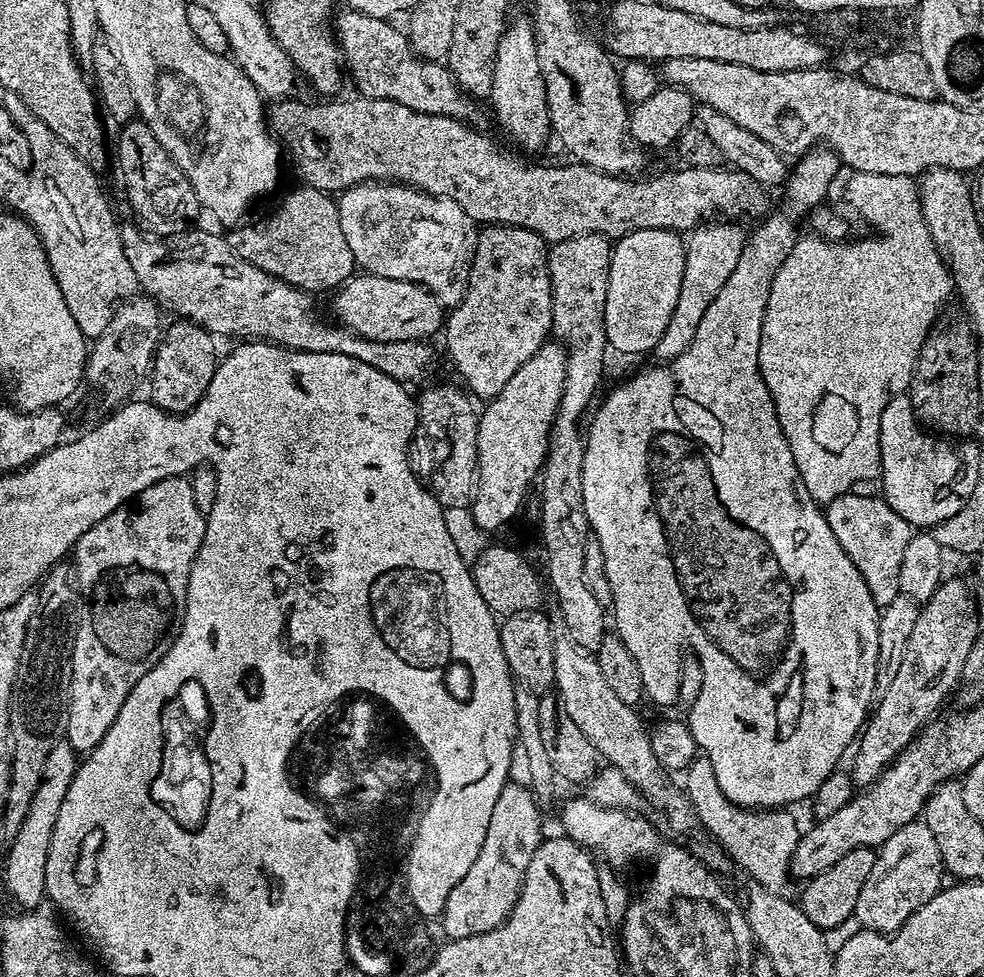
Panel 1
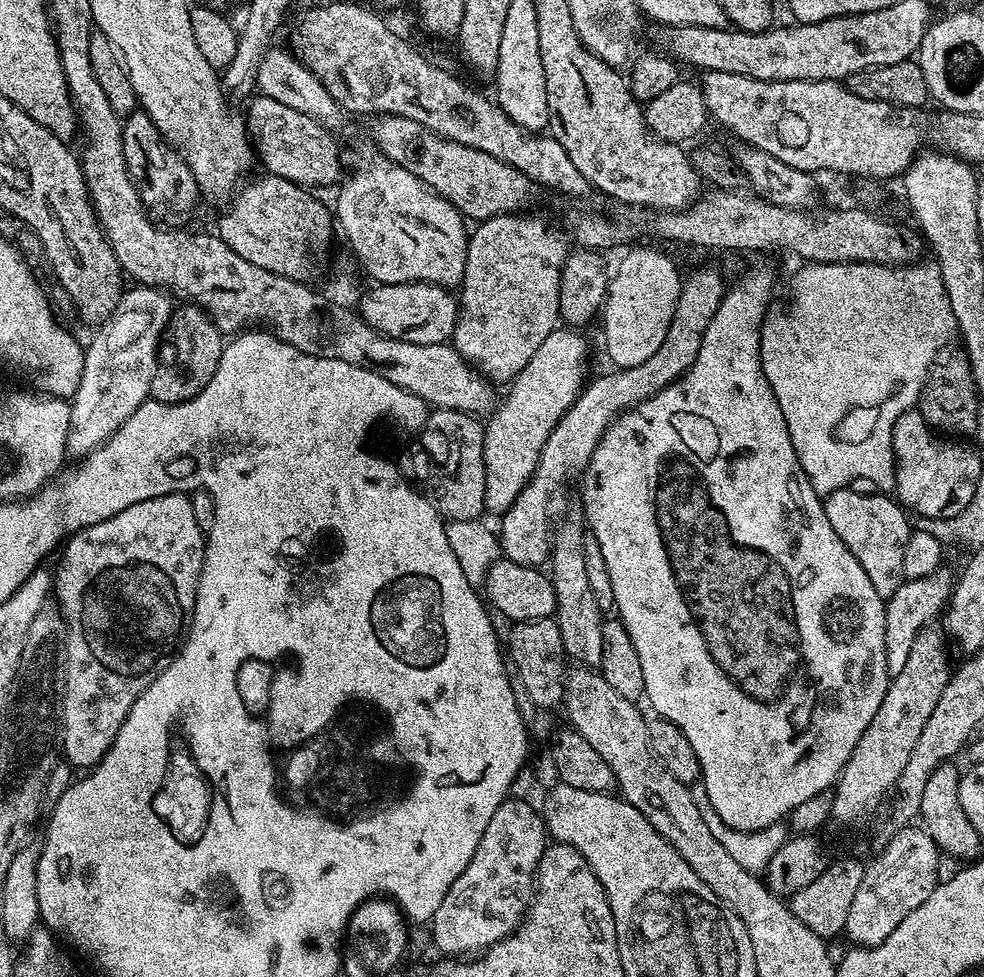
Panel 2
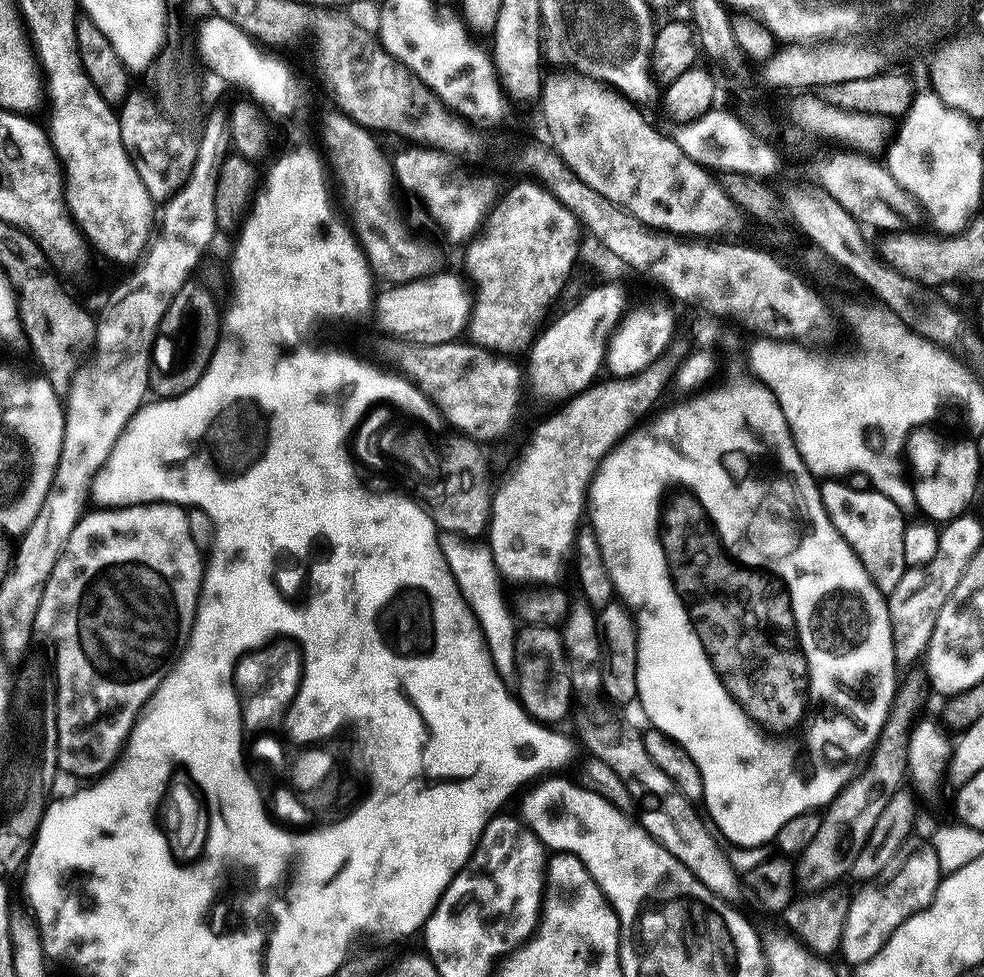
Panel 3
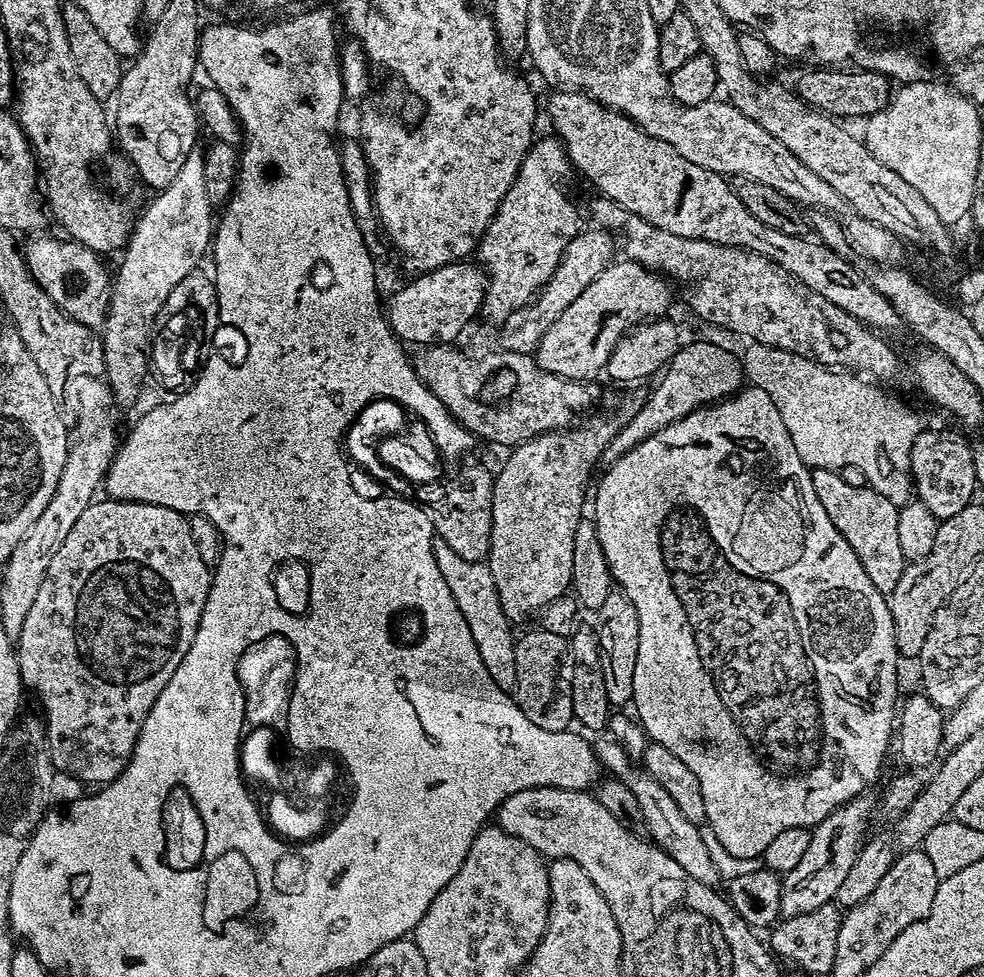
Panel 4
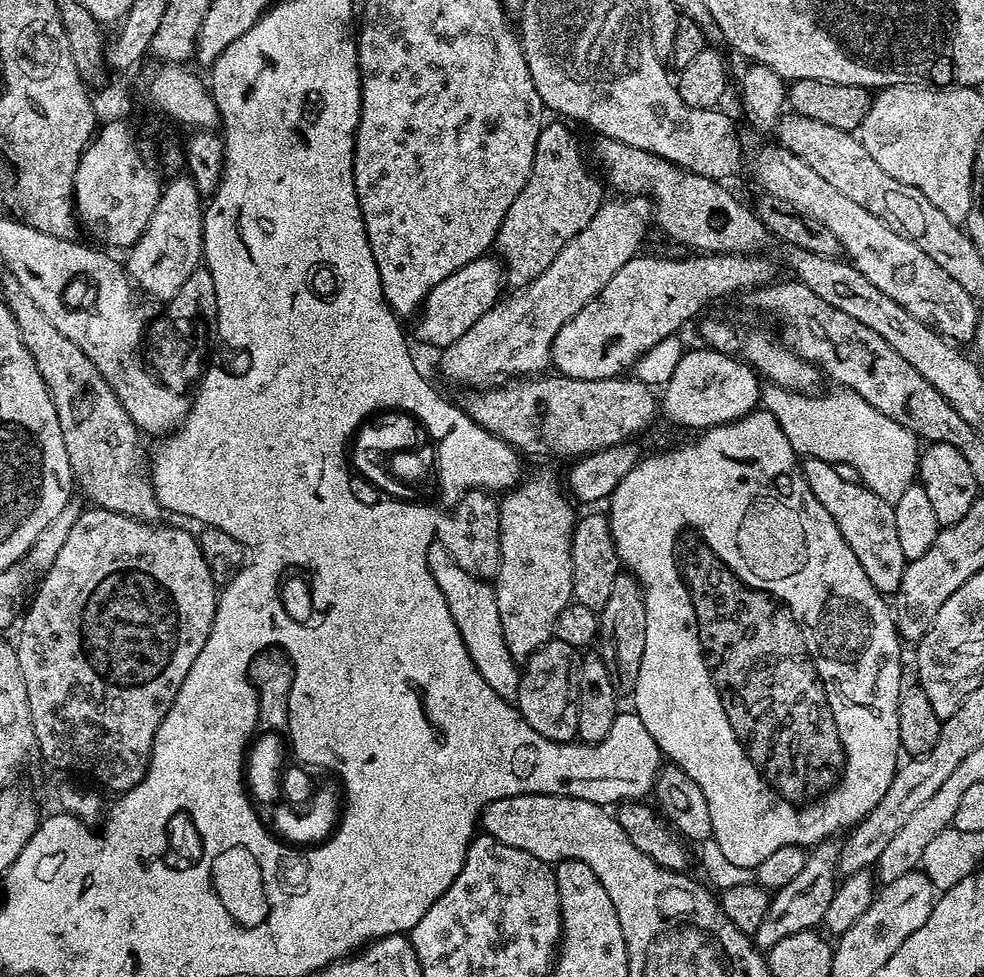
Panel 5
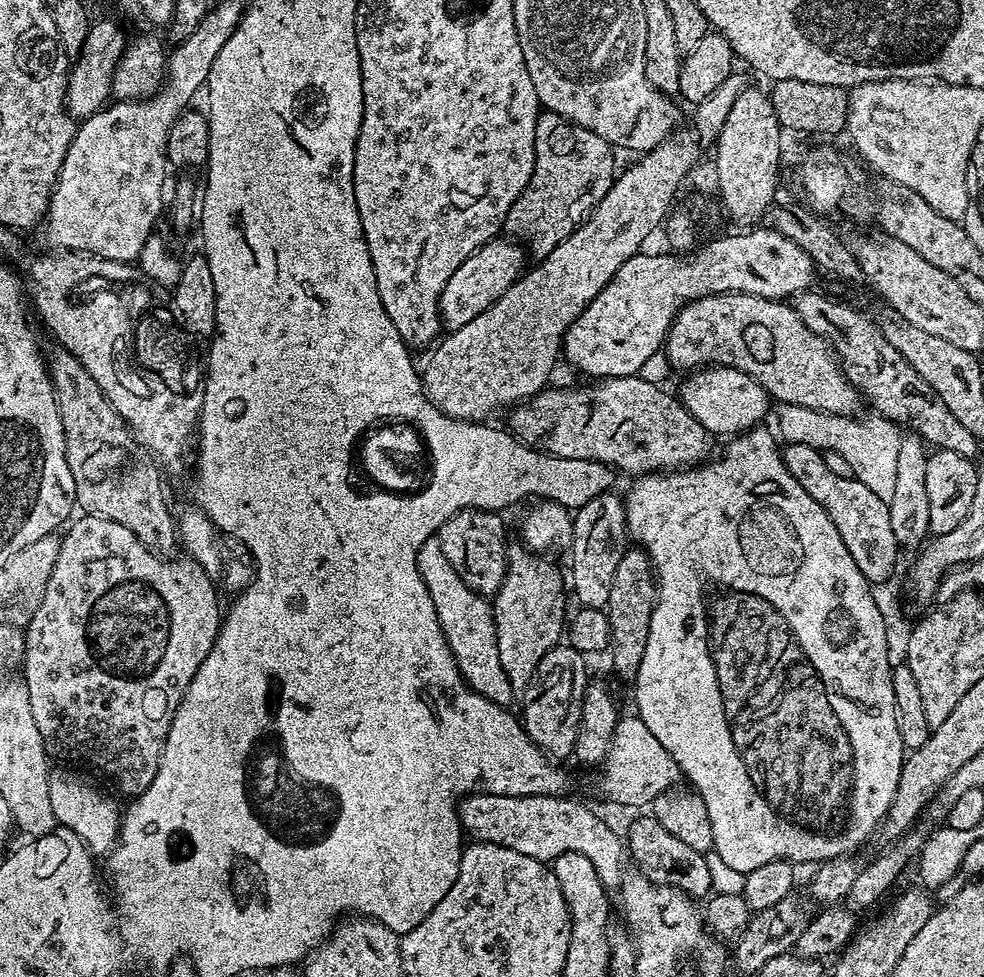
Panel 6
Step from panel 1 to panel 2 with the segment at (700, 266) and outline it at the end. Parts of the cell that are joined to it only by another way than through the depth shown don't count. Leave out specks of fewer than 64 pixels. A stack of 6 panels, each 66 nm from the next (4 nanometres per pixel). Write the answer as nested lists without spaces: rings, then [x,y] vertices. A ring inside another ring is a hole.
[[[700,268],[697,272],[690,273],[680,285],[680,293],[676,299],[674,312],[666,330],[666,336],[662,338],[662,344],[658,346],[658,350],[654,350],[654,354],[650,354],[638,366],[616,368],[611,370],[612,372],[606,373],[605,376],[598,377],[597,380],[589,379],[583,385],[580,395],[569,406],[568,413],[556,423],[550,438],[546,438],[546,446],[542,446],[540,461],[534,470],[534,474],[528,479],[528,484],[520,491],[518,498],[509,506],[508,511],[503,513],[501,520],[504,521],[501,522],[500,528],[498,527],[498,539],[503,559],[513,560],[519,564],[527,564],[529,566],[540,566],[547,561],[550,555],[550,527],[548,528],[548,520],[550,524],[550,505],[553,503],[552,495],[567,480],[572,480],[575,476],[577,479],[584,469],[587,468],[590,458],[602,438],[604,429],[608,427],[613,417],[625,411],[629,406],[653,396],[655,392],[662,390],[668,384],[672,384],[684,375],[688,365],[692,363],[692,359],[695,358],[700,349],[705,326],[708,325],[710,317],[716,312],[716,308],[719,306],[720,299],[724,296],[725,291],[726,283],[724,284],[723,278],[714,269]]]

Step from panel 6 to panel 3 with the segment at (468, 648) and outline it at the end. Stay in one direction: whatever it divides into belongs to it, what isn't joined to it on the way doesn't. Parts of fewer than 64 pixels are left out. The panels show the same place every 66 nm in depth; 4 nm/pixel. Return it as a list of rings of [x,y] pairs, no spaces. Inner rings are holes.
[[[448,538],[443,541],[444,557],[450,566],[450,572],[454,574],[456,588],[460,595],[466,598],[480,629],[484,634],[484,640],[488,643],[490,654],[498,674],[505,682],[511,681],[516,674],[516,634],[518,620],[513,609],[504,601],[504,588],[500,571],[492,557],[492,551],[487,543],[478,543],[472,538]]]

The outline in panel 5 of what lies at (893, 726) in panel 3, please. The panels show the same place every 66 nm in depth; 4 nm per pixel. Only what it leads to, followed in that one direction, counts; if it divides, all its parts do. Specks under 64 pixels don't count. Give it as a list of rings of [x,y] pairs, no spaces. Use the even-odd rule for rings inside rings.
[[[832,840],[815,845],[808,853],[804,867],[792,882],[780,887],[769,899],[766,914],[758,930],[752,934],[756,946],[762,950],[773,948],[792,933],[811,931],[823,923],[826,910],[837,887],[839,845]]]

